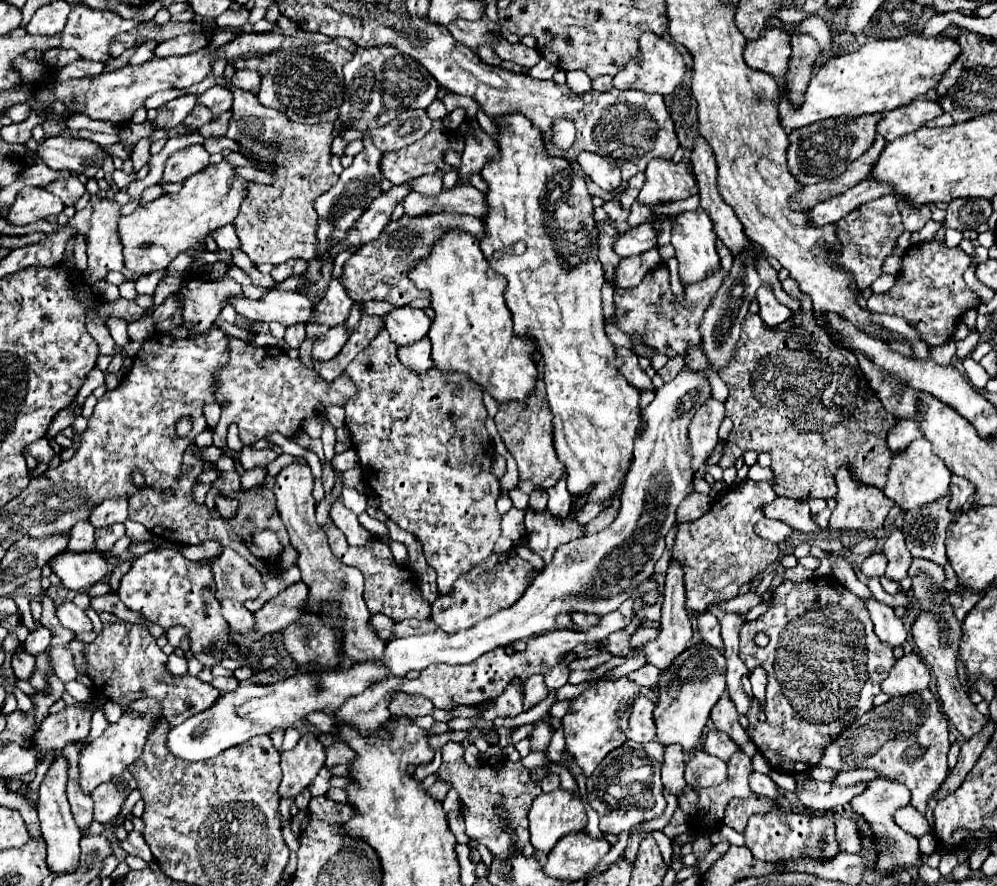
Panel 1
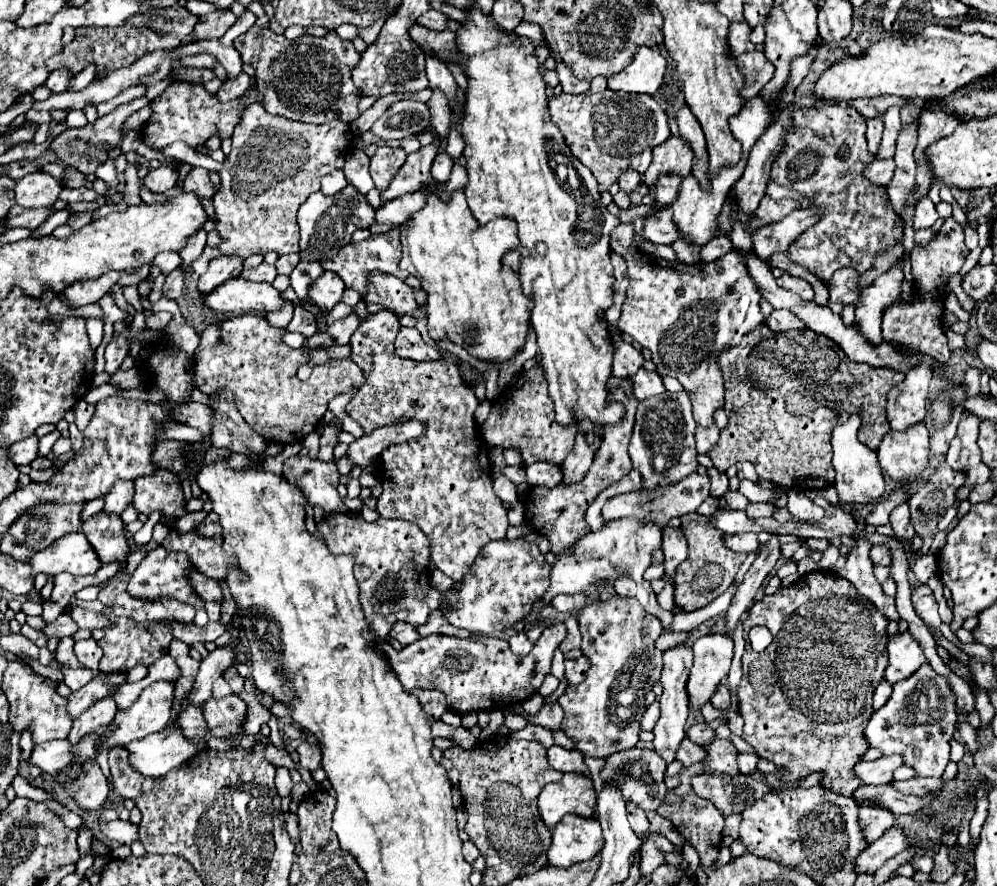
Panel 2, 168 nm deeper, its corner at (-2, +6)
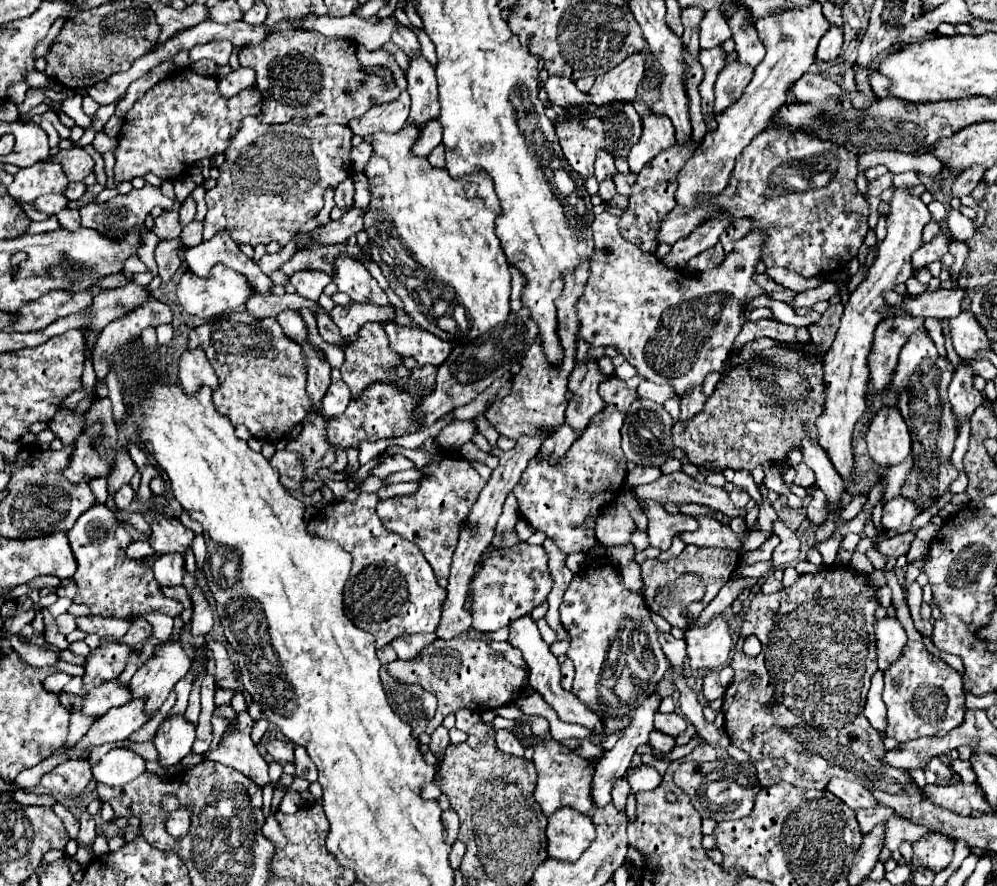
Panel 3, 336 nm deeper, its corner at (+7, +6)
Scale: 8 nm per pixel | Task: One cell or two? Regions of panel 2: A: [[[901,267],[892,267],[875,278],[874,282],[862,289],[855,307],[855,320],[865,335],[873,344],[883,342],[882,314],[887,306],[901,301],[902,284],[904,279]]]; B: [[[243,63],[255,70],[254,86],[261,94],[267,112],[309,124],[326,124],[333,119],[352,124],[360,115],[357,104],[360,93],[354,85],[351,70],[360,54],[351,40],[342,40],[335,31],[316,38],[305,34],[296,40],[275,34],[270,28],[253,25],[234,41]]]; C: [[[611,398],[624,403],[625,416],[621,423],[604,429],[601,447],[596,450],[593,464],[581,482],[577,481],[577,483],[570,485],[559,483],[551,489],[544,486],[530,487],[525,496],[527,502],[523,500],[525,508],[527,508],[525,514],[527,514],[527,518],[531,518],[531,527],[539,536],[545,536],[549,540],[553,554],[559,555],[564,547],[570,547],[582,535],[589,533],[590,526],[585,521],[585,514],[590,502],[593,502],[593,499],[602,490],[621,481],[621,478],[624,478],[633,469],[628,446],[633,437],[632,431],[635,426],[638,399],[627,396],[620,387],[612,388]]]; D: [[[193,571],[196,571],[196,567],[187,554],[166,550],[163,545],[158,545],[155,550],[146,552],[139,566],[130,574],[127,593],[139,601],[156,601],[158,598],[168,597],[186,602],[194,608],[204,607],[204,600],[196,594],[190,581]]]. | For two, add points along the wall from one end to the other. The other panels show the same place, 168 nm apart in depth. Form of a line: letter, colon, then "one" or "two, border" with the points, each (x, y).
A: one
B: one
C: one
D: one

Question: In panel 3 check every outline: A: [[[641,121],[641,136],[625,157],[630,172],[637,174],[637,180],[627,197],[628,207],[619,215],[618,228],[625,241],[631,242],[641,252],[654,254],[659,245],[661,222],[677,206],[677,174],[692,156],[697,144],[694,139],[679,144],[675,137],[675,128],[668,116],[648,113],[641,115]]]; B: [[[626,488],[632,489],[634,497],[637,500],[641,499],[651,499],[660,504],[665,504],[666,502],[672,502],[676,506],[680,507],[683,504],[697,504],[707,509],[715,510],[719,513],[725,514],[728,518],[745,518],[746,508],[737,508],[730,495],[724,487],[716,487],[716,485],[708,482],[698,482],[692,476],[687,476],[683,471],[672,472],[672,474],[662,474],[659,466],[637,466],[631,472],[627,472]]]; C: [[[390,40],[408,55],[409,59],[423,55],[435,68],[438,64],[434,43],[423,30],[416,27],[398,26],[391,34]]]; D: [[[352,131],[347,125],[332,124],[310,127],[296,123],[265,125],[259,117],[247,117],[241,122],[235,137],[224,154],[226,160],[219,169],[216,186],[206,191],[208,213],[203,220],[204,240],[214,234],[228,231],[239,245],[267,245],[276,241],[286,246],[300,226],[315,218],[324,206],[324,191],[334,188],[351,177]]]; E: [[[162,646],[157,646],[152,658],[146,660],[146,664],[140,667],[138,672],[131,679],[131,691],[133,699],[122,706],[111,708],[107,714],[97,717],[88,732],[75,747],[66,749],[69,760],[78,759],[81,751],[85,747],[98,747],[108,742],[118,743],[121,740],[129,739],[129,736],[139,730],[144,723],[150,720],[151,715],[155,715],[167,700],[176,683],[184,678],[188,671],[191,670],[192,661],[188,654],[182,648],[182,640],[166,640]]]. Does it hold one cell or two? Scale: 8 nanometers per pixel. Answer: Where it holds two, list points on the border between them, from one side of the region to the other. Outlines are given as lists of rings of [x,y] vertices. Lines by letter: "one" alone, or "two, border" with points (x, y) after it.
A: two, border (676, 140), (667, 149), (663, 149), (652, 157), (637, 175)
B: two, border (662, 475), (651, 482), (640, 484), (632, 489)
C: two, border (412, 27), (411, 29), (420, 44), (419, 52), (421, 54)
D: one
E: two, border (133, 698), (141, 697), (144, 700), (145, 709), (150, 715)

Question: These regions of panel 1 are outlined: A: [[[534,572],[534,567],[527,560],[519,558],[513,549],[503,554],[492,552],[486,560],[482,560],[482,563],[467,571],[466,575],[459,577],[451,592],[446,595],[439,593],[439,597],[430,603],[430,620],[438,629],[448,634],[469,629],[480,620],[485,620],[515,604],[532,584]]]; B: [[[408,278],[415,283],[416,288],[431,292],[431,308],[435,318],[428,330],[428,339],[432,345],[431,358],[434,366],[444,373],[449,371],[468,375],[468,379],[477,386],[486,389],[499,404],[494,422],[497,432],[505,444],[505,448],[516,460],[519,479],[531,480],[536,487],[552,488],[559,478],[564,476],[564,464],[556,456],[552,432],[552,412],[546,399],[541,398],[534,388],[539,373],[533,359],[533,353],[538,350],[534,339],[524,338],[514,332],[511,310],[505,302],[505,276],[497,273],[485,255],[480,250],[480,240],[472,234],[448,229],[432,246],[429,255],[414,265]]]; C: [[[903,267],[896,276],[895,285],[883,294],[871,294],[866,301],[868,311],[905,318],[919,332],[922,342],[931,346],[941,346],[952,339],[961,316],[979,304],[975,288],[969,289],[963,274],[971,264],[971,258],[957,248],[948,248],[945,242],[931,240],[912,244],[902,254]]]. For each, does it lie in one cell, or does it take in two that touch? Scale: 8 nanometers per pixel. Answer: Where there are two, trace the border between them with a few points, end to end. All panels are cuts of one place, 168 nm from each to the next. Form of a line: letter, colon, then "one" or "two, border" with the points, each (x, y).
A: one
B: two, border (533, 391), (524, 399), (510, 400), (499, 405)
C: one

